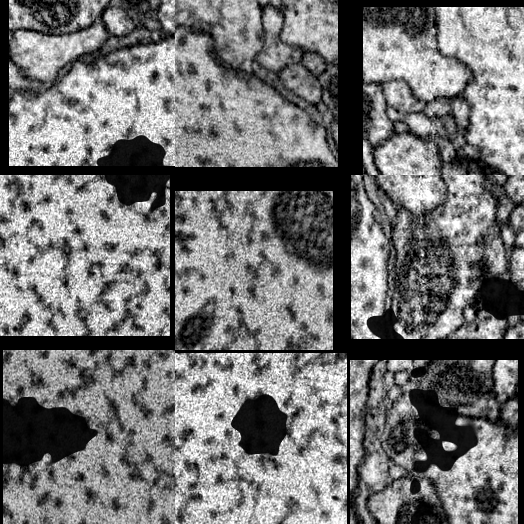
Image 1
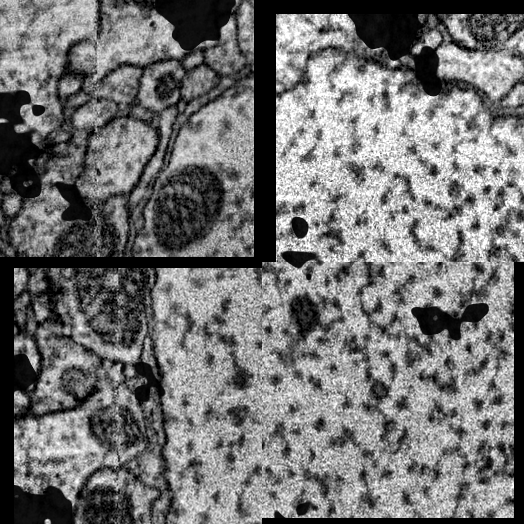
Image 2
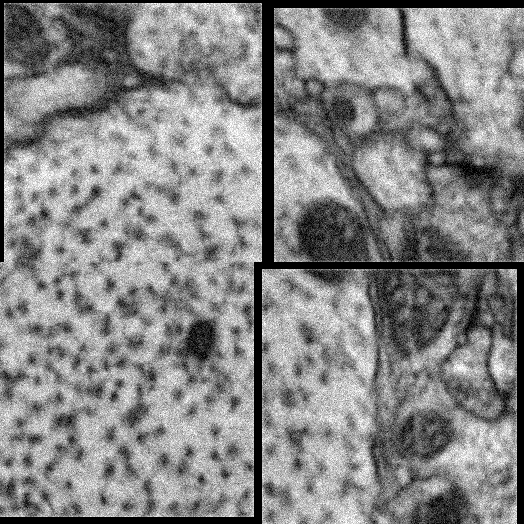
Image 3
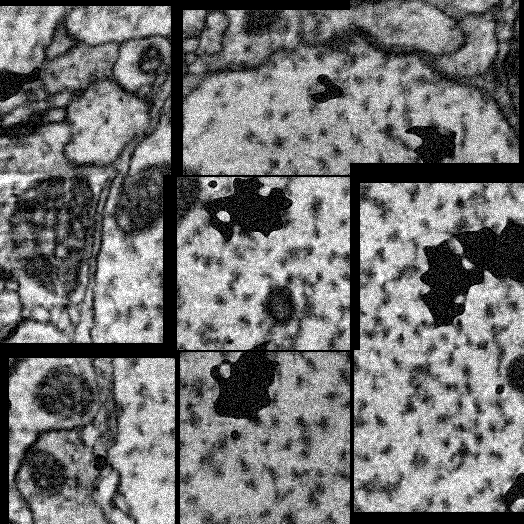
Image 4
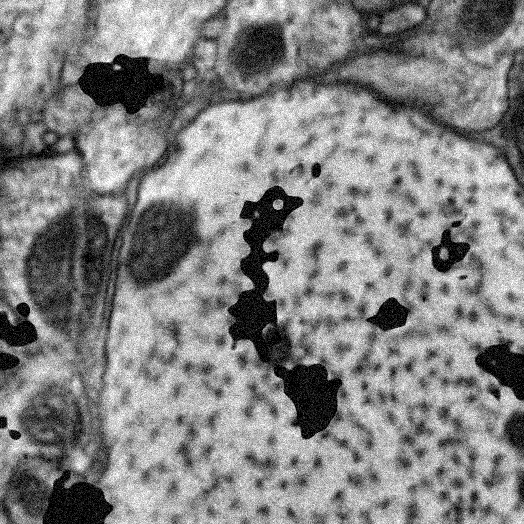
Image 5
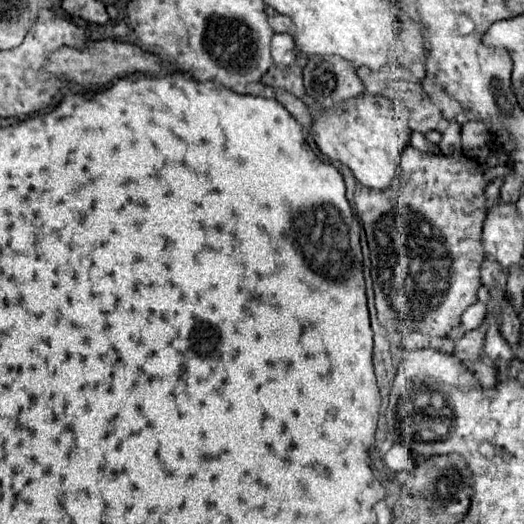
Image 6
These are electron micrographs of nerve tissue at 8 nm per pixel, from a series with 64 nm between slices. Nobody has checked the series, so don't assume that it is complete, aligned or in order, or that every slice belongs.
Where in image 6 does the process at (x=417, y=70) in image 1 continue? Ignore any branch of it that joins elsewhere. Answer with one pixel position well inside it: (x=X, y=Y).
(x=344, y=15)

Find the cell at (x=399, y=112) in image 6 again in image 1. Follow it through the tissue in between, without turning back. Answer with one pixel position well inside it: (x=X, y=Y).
(x=412, y=169)

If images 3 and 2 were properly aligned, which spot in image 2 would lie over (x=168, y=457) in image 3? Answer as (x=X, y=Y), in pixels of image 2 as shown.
(x=342, y=431)

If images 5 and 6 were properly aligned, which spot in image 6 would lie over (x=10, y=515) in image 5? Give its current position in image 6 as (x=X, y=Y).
(x=462, y=515)

